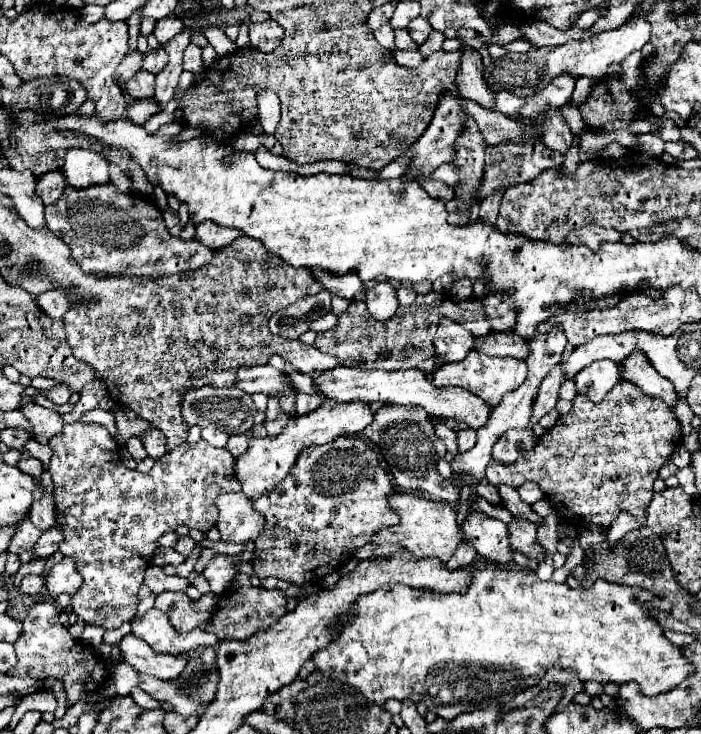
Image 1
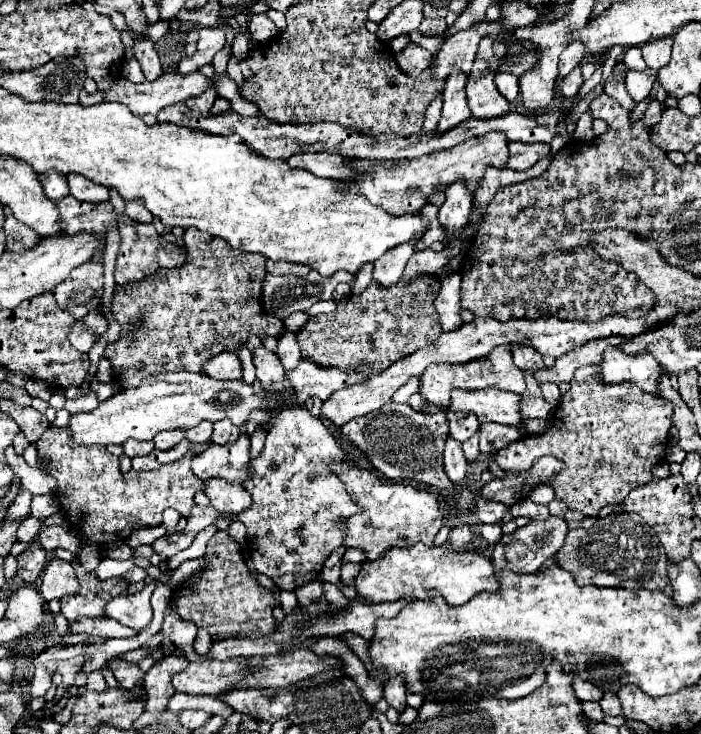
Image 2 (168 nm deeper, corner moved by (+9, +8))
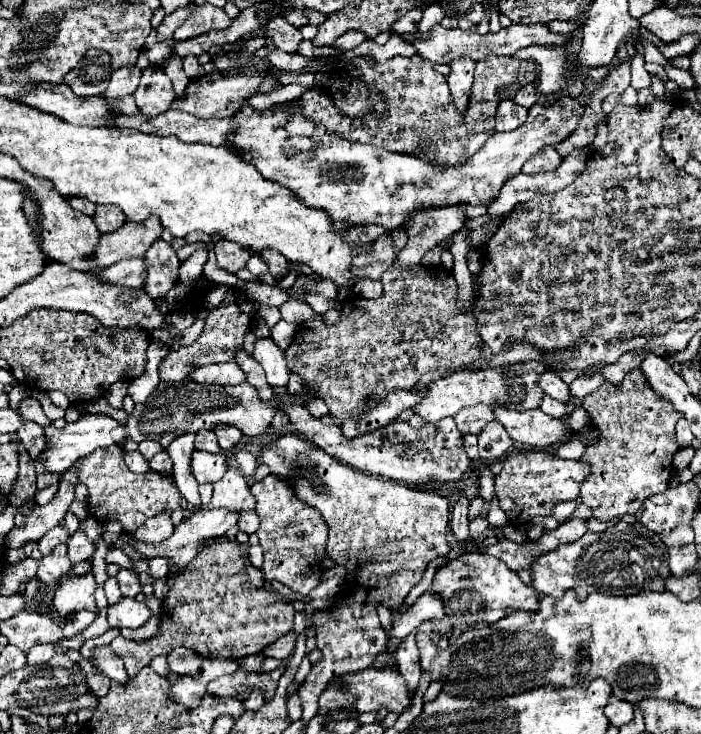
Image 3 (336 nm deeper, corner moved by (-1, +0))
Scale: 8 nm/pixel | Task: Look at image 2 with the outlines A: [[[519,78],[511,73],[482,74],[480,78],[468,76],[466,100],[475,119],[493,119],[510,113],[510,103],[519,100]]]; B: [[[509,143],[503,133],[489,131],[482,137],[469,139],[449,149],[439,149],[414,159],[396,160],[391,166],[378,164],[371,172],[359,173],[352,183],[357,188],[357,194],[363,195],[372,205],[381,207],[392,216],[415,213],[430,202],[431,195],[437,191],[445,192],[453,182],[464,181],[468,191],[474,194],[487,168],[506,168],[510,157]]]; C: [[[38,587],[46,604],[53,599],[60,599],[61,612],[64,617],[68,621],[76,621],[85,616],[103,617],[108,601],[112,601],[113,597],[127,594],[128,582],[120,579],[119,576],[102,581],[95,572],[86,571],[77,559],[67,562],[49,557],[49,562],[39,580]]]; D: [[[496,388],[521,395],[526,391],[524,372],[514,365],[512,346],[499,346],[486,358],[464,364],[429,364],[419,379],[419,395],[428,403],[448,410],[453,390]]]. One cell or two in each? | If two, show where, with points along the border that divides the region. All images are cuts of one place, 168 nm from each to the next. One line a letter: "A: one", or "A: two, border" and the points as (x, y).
A: two, border (494, 74), (493, 81), (496, 88), (510, 102)
B: one
C: two, border (72, 562), (71, 564), (79, 587), (76, 593), (65, 595), (60, 600)
D: one

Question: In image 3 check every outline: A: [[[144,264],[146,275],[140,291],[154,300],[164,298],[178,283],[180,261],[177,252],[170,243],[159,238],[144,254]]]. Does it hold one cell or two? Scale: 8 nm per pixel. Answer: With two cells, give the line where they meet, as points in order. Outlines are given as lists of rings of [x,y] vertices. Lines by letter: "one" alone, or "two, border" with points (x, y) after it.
A: one

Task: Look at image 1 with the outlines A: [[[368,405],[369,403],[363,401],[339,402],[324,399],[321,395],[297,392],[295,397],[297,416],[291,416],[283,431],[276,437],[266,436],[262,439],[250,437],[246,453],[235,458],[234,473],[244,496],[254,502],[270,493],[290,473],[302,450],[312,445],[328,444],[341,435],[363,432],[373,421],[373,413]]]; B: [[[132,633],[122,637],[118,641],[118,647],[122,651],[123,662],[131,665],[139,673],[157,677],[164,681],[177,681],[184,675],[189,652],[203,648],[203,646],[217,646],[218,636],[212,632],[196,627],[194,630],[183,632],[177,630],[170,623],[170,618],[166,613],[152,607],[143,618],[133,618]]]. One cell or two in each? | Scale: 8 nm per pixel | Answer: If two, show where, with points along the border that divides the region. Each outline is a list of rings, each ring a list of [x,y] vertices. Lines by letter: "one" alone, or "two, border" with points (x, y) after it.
A: two, border (324, 399), (312, 411), (297, 416)
B: two, border (132, 633), (156, 650), (164, 651), (174, 656), (184, 655), (186, 657)

